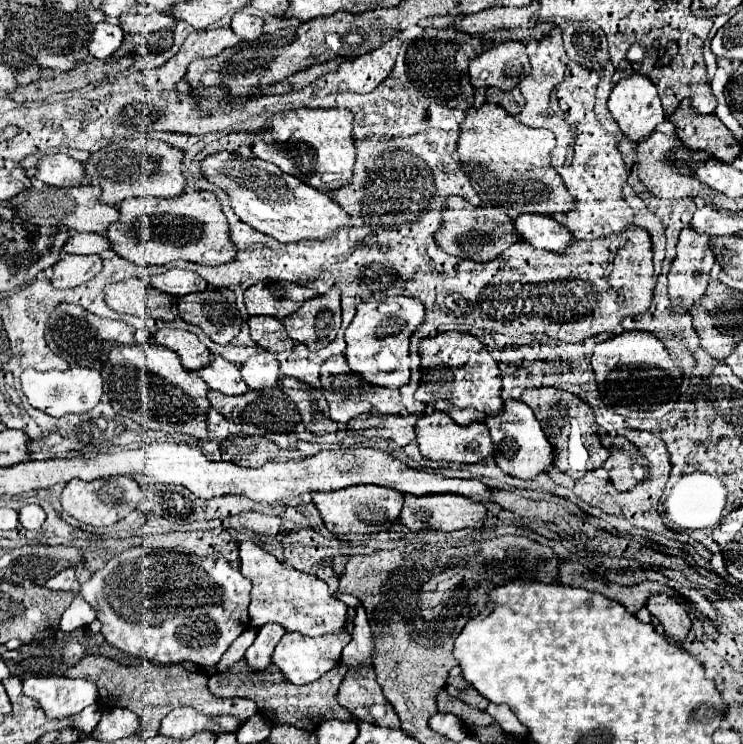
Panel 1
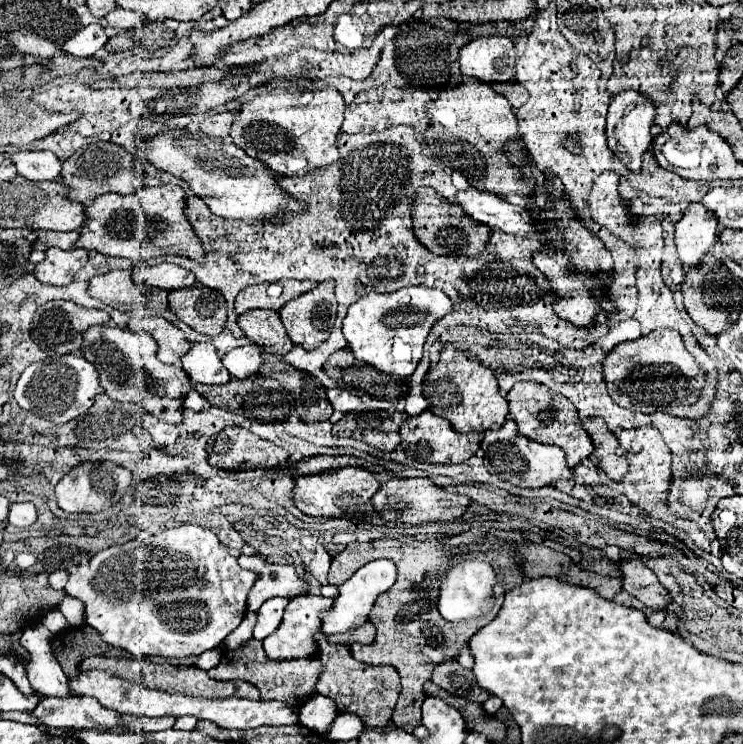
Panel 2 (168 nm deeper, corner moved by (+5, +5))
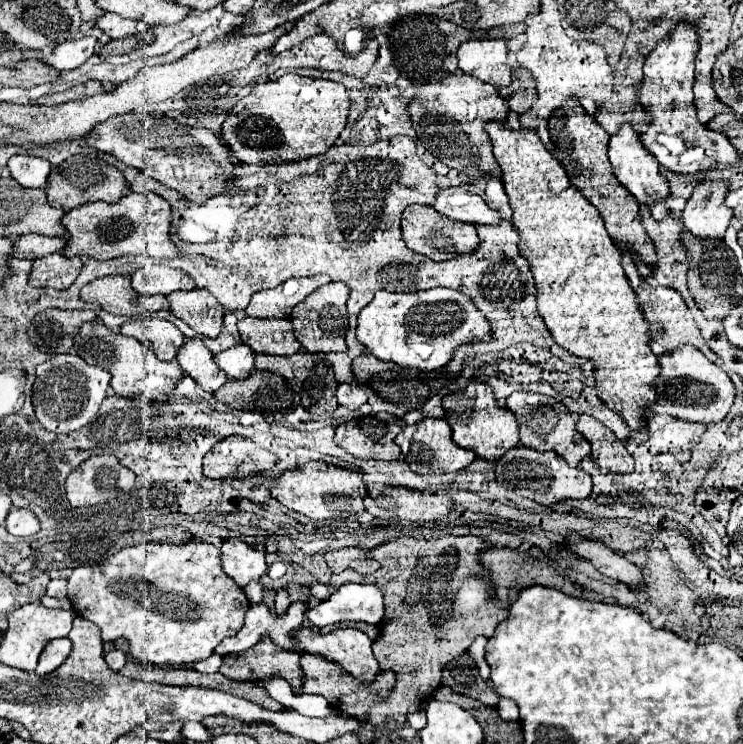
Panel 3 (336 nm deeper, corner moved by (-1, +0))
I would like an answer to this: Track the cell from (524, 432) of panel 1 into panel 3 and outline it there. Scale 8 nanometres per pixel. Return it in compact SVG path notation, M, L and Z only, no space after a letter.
M524 446L508 450L496 462L496 482L544 506L552 506L568 498L590 498L592 496L592 478L588 472L584 472L582 468L570 468L554 452L536 452Z

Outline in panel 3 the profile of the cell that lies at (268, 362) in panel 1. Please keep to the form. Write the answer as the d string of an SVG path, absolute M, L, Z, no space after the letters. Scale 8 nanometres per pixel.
M236 344L224 352L214 354L214 362L222 372L226 372L228 378L246 378L254 370L254 352L250 346Z

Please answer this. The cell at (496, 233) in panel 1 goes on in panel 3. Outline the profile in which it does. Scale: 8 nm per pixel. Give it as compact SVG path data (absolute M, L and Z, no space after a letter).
M408 206L402 214L402 240L406 242L406 246L412 252L424 254L430 260L452 260L472 248L478 246L478 234L476 234L476 226L472 224L464 224L464 222L454 222L450 218L444 218L442 214L434 212L432 206Z

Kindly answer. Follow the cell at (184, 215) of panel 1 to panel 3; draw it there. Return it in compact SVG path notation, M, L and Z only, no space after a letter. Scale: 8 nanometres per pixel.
M126 194L116 204L94 202L82 204L68 210L62 216L62 226L66 228L68 242L64 256L92 256L96 260L112 260L118 256L152 256L152 258L174 258L178 248L170 242L170 204L156 194Z

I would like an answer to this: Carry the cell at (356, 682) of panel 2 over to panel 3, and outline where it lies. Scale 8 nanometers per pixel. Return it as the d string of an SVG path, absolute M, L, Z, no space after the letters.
M302 654L300 666L302 666L302 674L304 674L302 676L302 694L324 696L330 702L330 706L334 706L340 712L350 714L352 718L358 718L360 722L366 722L366 714L376 704L376 696L386 698L394 686L394 674L392 672L380 672L372 684L362 686L362 682L358 682L354 676L344 672L338 664L326 662L324 658L314 656L314 654Z

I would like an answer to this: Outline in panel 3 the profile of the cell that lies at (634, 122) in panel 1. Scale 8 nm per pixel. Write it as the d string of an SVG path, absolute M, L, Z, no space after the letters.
M624 124L620 128L620 132L616 136L610 138L610 146L608 146L608 156L614 168L614 176L618 178L618 184L622 188L626 188L636 202L646 204L654 216L654 220L664 220L668 216L668 198L670 198L670 188L668 188L668 180L658 174L658 162L654 160L652 154L648 154L648 150L642 146L638 134L632 130L632 126Z

